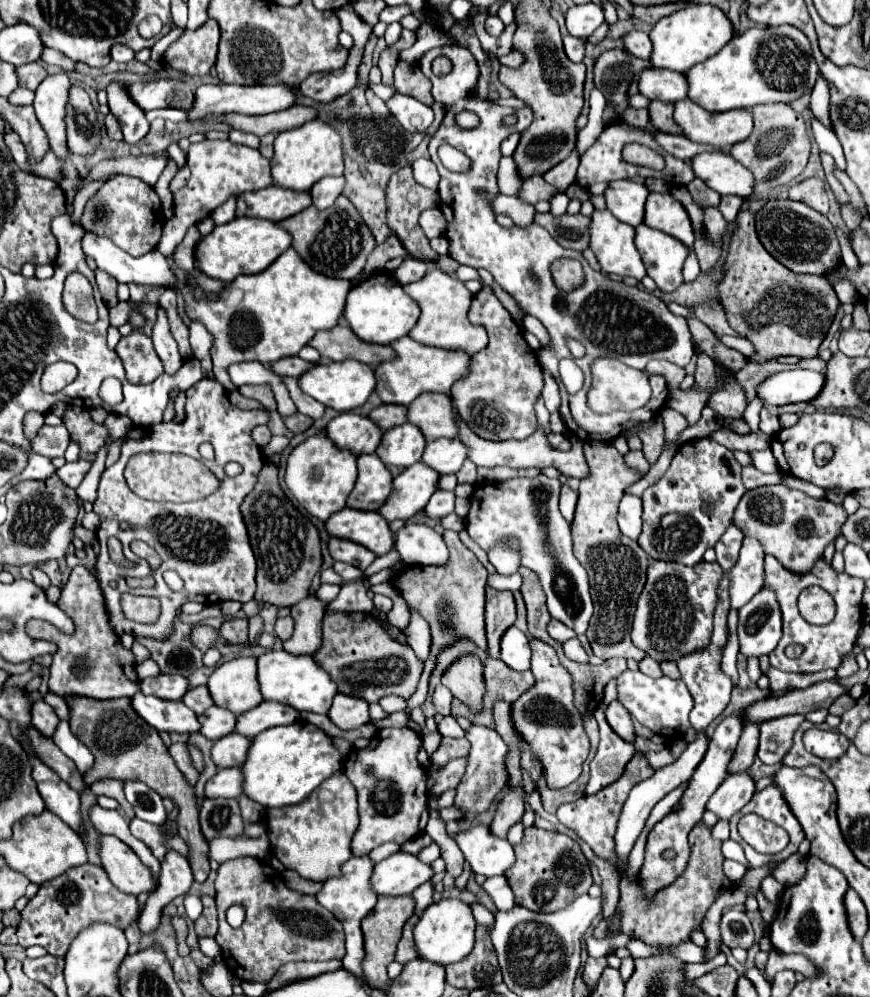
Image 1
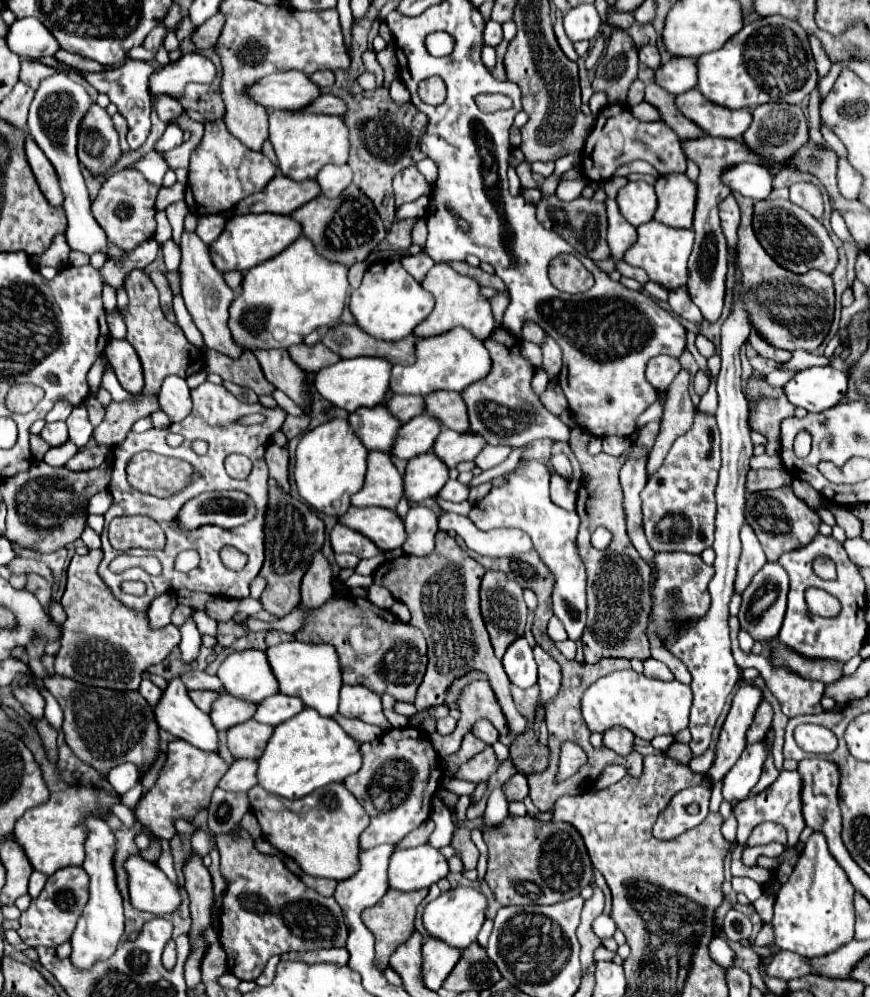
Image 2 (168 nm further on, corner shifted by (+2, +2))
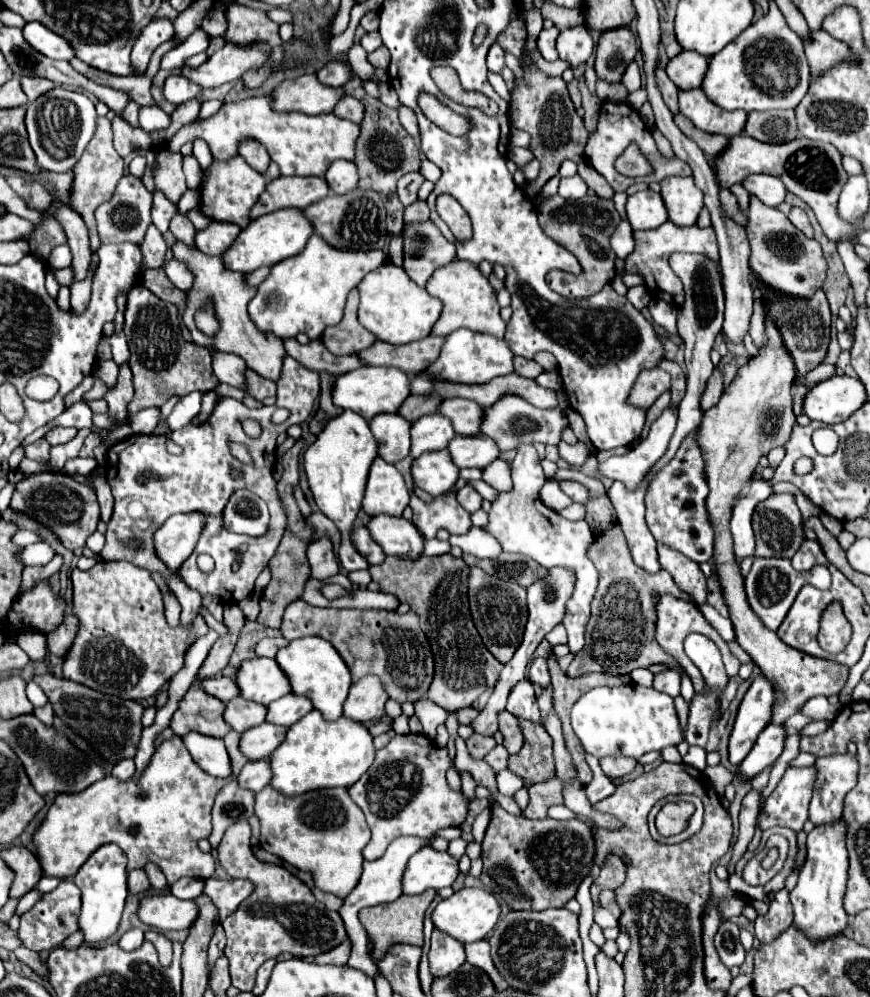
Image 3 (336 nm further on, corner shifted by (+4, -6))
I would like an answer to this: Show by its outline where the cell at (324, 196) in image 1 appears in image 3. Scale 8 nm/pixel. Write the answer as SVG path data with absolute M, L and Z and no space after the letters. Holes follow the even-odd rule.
M337 160L337 162L333 162L333 166L329 166L325 180L327 180L331 192L341 196L341 194L347 194L349 190L353 190L357 186L359 176L357 176L357 168L353 162Z

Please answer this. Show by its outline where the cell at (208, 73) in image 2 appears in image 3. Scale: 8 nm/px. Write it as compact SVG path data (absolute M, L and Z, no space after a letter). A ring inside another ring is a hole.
M225 44L217 50L205 64L197 68L183 68L183 76L193 80L201 88L217 88L225 82L239 80L243 72L251 68L259 68L269 54L269 46L255 44L255 46L235 46Z

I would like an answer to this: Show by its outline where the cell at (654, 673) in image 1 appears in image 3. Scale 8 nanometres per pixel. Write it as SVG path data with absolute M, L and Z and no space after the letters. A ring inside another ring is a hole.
M667 670L667 672L655 674L653 688L675 698L679 694L679 674L677 674L677 670Z

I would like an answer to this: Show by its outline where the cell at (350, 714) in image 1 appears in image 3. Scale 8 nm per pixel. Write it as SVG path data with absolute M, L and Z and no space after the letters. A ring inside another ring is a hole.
M365 676L359 682L355 682L349 690L349 696L343 706L343 716L355 722L367 722L371 718L383 716L387 692L383 690L379 678Z

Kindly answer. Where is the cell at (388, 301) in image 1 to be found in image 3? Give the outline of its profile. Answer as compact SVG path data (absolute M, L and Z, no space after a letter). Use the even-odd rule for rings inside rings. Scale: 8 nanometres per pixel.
M387 262L377 270L369 272L359 284L361 304L359 304L359 322L375 334L379 340L389 344L409 344L419 338L429 336L433 324L441 314L441 300L427 294L425 288L419 288L403 268Z

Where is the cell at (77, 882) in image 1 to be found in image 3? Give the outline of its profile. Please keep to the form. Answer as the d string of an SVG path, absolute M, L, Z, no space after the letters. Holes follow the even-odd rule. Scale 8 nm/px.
M61 880L61 884L53 892L43 894L41 900L21 916L21 926L17 930L17 936L25 948L35 952L59 948L67 936L79 930L77 926L79 912L81 912L81 892L77 884L73 880Z

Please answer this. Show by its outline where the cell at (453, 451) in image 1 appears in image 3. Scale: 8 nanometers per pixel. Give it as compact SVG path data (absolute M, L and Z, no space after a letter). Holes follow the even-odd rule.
M455 436L447 446L457 468L485 468L497 456L497 444L487 436Z

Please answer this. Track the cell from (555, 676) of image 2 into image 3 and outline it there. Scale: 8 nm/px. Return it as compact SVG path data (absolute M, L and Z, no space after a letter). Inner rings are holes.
M535 658L531 662L529 678L531 678L531 682L537 682L541 688L549 688L551 686L551 674L549 674L545 658Z

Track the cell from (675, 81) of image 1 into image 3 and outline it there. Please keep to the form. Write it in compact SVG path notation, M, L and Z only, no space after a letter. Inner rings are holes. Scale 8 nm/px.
M683 50L679 56L669 60L665 70L679 90L693 90L701 86L703 76L707 72L707 64L707 58L703 58L701 54Z

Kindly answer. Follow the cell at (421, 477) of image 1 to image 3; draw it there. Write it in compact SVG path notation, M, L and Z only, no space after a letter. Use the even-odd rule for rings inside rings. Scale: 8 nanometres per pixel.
M445 450L425 452L413 460L413 484L431 496L443 496L457 482L457 466L451 462Z

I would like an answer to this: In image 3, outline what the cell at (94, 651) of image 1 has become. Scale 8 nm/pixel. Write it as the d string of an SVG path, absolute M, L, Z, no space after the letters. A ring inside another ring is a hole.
M101 560L91 570L75 568L71 582L73 614L79 620L79 630L63 658L63 676L97 692L129 700L155 696L181 670L187 646L209 632L201 614L191 630L171 628L163 616L159 586L147 570L129 562Z

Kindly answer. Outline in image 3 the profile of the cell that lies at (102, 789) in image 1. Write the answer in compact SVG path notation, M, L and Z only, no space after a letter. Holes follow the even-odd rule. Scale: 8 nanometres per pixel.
M149 864L149 866L145 866L145 872L147 872L147 876L149 876L149 880L151 880L151 888L155 888L155 890L163 890L165 886L167 886L167 880L165 880L165 874L155 866L155 864Z

